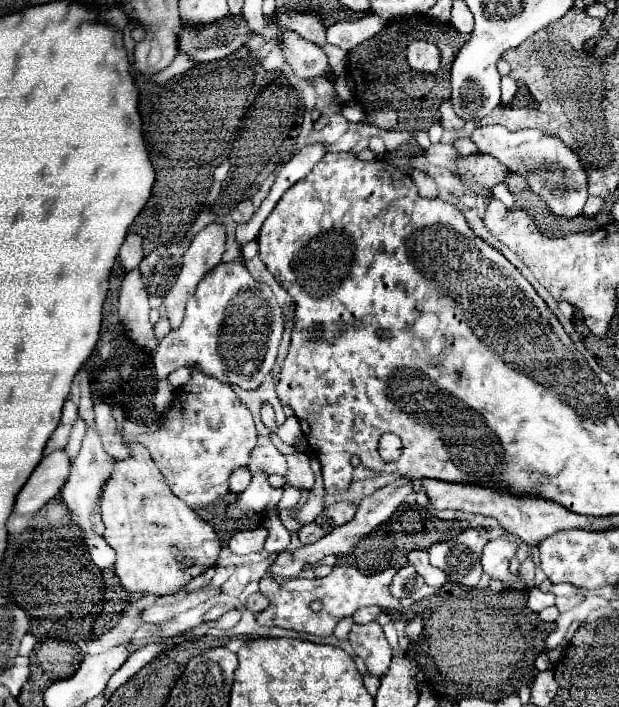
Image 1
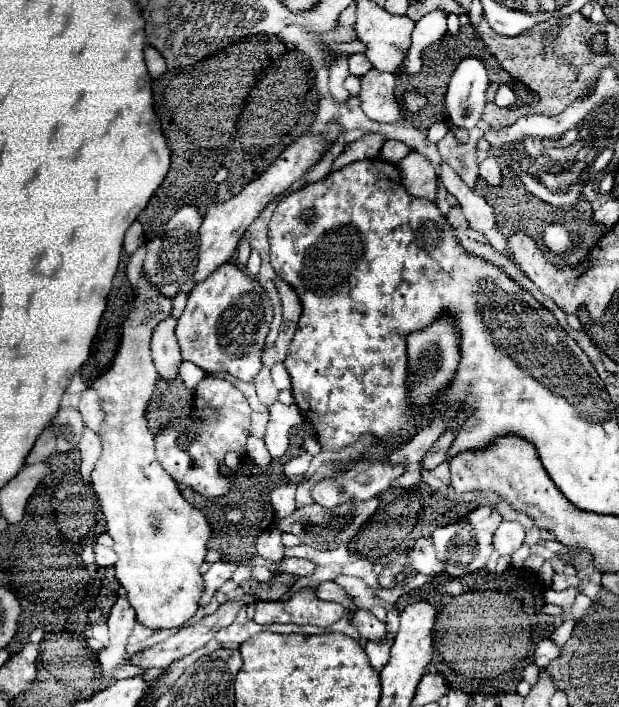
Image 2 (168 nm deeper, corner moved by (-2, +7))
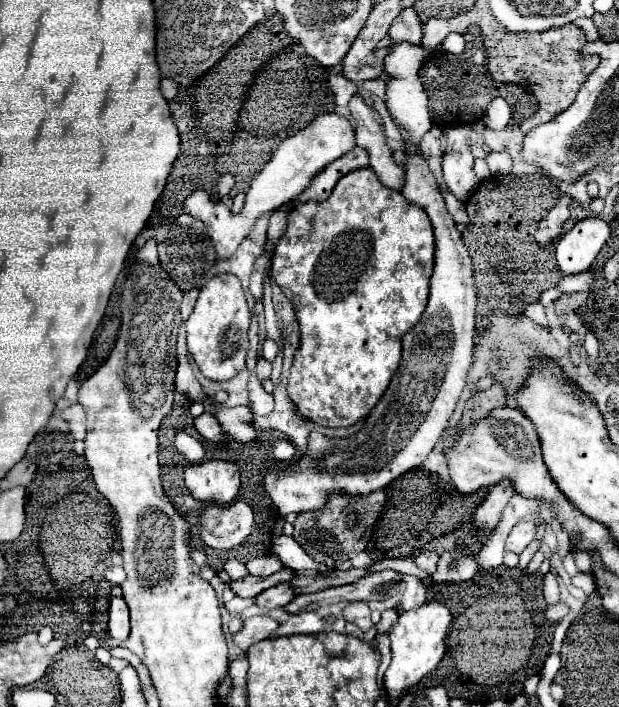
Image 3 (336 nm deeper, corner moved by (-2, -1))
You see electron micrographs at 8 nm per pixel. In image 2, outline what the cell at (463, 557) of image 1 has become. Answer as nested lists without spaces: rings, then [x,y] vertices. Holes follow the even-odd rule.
[[[478,507],[458,523],[436,529],[432,533],[432,541],[436,547],[436,557],[446,565],[446,573],[452,577],[460,577],[484,569],[486,561],[492,555],[492,535],[498,529],[500,521],[500,513],[492,511],[490,507]]]

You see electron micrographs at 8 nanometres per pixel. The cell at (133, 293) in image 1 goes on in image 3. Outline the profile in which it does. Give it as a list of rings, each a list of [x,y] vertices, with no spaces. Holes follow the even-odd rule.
[[[180,327],[180,337],[178,337],[178,371],[176,371],[176,391],[184,393],[190,401],[204,401],[204,391],[198,379],[194,377],[194,371],[186,359],[186,333],[184,327]]]

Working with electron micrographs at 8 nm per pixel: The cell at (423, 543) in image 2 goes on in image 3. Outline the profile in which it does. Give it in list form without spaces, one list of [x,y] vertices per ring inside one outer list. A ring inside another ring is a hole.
[[[424,551],[424,553],[420,553],[416,559],[414,559],[414,563],[420,567],[420,569],[424,569],[424,571],[428,571],[430,575],[436,571],[436,563],[438,563],[438,553],[430,553],[430,551]]]

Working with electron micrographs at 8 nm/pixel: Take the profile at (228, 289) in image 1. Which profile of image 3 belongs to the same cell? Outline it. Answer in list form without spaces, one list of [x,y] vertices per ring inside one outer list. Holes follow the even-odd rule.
[[[226,273],[212,277],[200,289],[196,307],[184,327],[188,333],[188,349],[194,355],[194,361],[204,377],[212,381],[228,381],[246,367],[250,311],[244,299],[240,279],[236,275]]]

